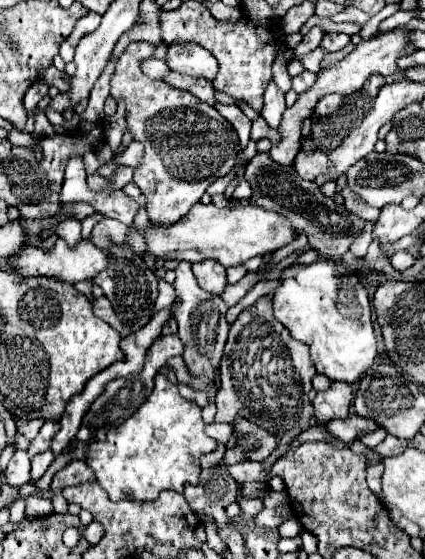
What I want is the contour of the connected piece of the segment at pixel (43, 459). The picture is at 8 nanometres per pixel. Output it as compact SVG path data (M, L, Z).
M46 450L46 452L42 452L42 454L38 454L38 456L32 458L32 472L30 472L30 474L32 474L32 480L34 480L34 482L44 476L44 472L46 472L48 466L52 464L52 460L54 460L54 456L52 456L50 450Z

